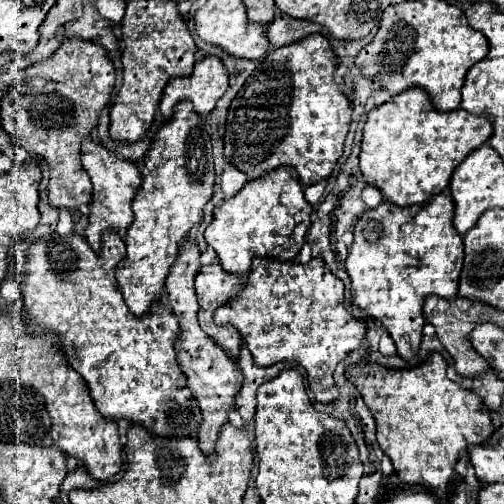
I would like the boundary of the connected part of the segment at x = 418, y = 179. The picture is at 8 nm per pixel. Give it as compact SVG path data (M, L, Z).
M410 88L368 114L358 156L360 170L366 184L376 186L386 202L398 206L422 204L444 192L454 168L490 136L490 120L462 108L438 112L422 88Z

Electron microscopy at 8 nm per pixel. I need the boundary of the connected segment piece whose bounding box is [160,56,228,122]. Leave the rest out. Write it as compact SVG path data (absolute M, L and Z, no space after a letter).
M206 56L202 62L198 62L190 76L170 80L170 84L164 90L160 112L164 122L172 118L172 110L178 102L192 102L198 116L206 118L214 110L218 98L228 88L228 72L222 66L222 62L216 56Z

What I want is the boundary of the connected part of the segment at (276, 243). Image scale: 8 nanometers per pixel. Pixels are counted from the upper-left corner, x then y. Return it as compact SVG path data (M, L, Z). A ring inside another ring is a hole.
M282 166L258 180L250 180L234 198L222 202L214 210L214 220L204 232L204 240L208 246L216 250L216 256L226 272L232 276L248 276L252 258L276 258L276 260L292 260L306 242L306 232L310 228L312 206L304 198L304 186L298 180L298 174L290 166Z

